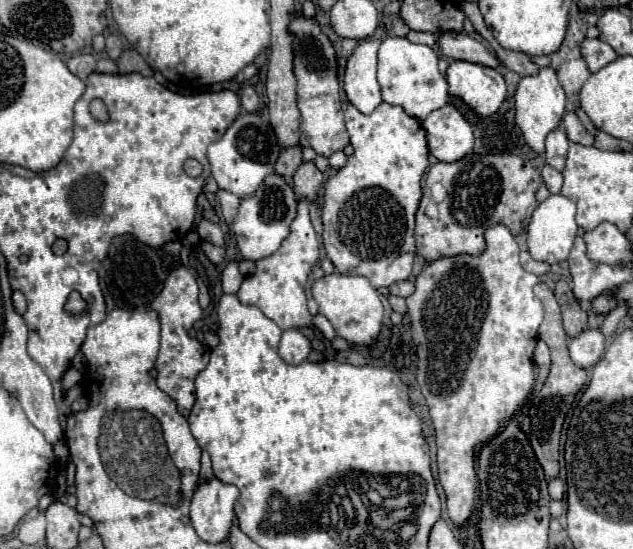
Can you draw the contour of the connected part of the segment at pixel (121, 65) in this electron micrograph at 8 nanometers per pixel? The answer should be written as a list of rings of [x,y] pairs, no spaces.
[[[128,49],[122,53],[122,57],[118,59],[118,73],[140,73],[144,77],[154,75],[154,71],[148,67],[148,63],[134,49]]]

